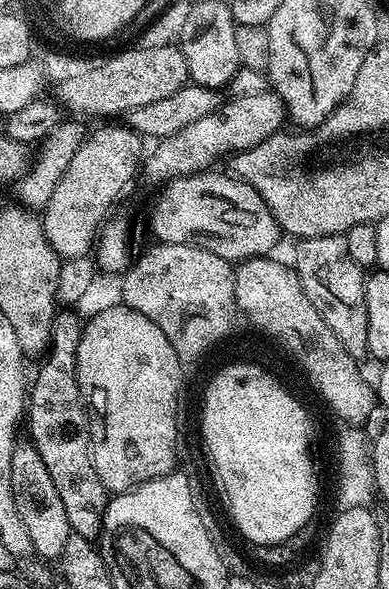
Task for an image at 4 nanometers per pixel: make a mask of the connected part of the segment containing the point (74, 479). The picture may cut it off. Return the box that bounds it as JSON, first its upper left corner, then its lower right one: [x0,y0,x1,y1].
[25,312,109,540]

